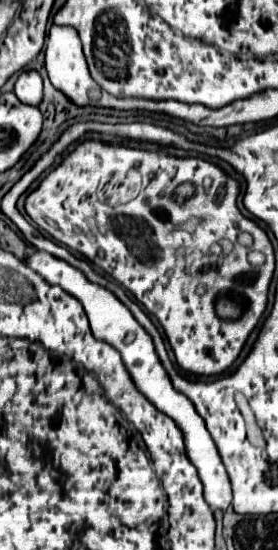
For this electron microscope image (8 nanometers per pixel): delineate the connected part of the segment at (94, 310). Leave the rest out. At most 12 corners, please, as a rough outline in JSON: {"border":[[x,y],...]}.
{"border":[[31,250],[25,264],[75,296],[151,404],[183,432],[213,510],[231,504],[219,452],[175,392],[151,336],[113,292]]}

